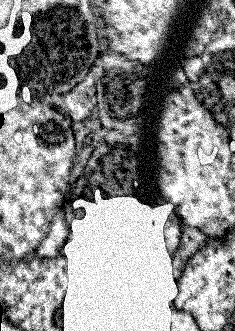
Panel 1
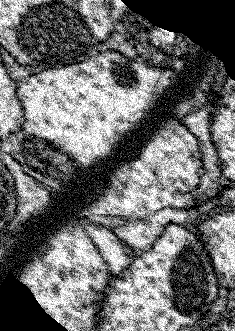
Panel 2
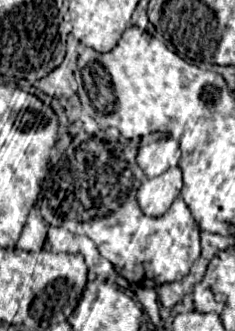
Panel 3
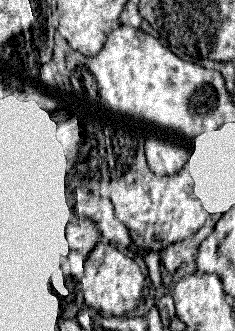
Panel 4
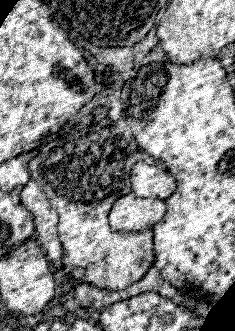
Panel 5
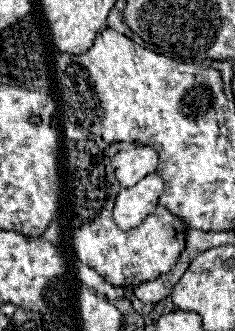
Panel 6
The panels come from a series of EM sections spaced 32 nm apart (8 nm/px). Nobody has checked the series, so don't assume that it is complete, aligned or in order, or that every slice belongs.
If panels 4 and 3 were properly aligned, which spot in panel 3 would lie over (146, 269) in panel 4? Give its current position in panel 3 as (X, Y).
(142, 302)

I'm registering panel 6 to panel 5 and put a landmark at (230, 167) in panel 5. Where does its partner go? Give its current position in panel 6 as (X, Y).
(196, 107)

